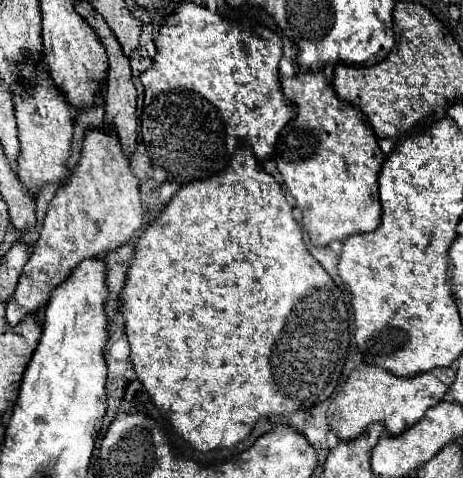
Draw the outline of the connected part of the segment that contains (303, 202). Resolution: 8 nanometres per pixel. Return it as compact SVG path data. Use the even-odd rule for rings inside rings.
M300 72L292 78L282 78L282 90L294 100L296 116L282 128L282 134L278 136L274 160L288 191L283 185L280 186L288 204L292 206L294 220L302 228L304 240L309 240L314 246L326 246L332 240L346 240L358 232L372 232L380 224L382 216L378 198L378 172L384 162L384 154L378 146L374 130L366 126L362 110L340 100L334 92L334 86L322 72Z

